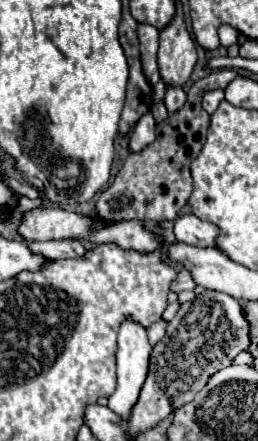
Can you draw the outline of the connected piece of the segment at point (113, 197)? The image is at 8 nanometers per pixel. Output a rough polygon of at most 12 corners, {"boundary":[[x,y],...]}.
{"boundary":[[218,70],[188,90],[132,152],[88,214],[104,222],[174,220],[192,194]]}

